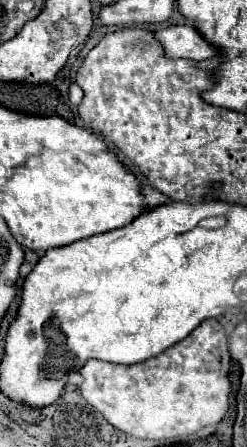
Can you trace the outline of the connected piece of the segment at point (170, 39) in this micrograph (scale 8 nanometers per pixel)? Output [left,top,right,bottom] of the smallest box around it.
[155,25,219,61]

